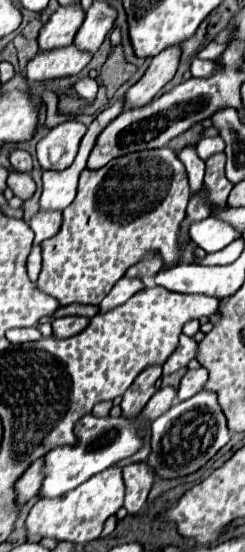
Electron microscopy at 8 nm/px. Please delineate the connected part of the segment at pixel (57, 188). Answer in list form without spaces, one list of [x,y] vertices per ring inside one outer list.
[[[116,101],[114,105],[106,107],[88,127],[86,135],[82,137],[80,143],[80,151],[74,159],[74,163],[64,169],[64,171],[44,171],[42,181],[44,181],[44,191],[40,197],[40,209],[66,209],[74,197],[76,197],[76,185],[78,185],[78,177],[82,173],[82,169],[86,167],[86,159],[96,143],[96,137],[100,135],[100,131],[122,113],[124,109],[124,101]]]

